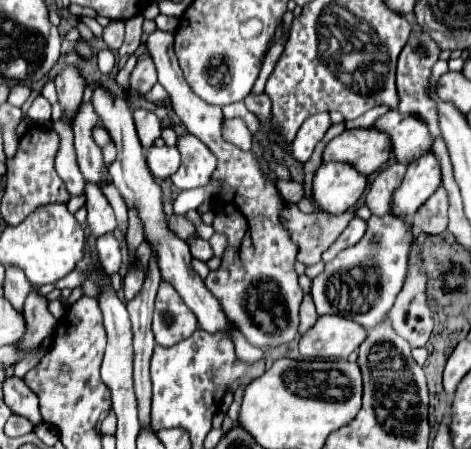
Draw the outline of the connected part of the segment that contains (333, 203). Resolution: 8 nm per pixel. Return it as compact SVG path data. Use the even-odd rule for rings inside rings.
M321 163L313 173L313 197L331 215L351 209L365 189L367 177L361 177L349 163Z

